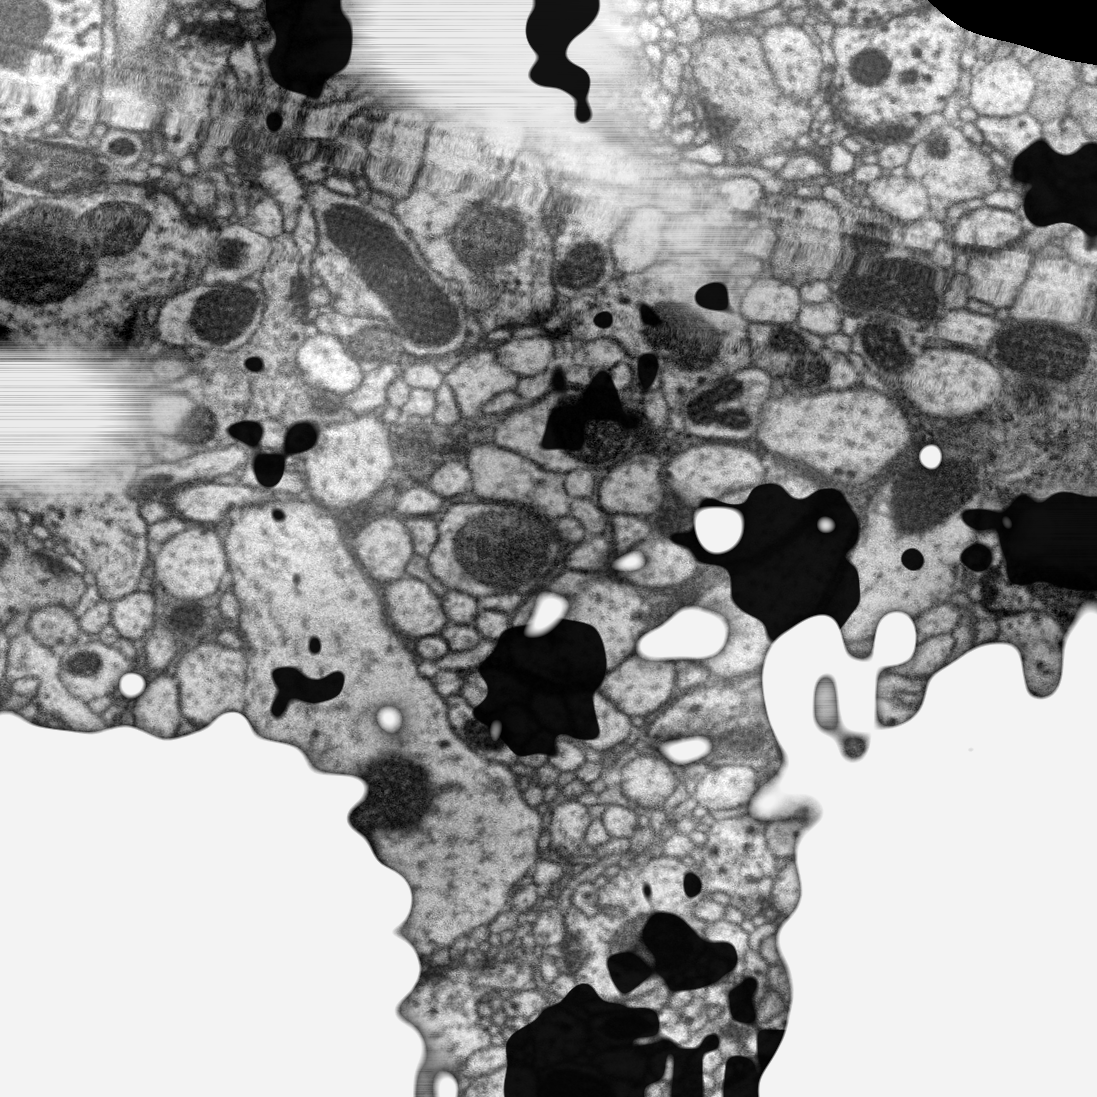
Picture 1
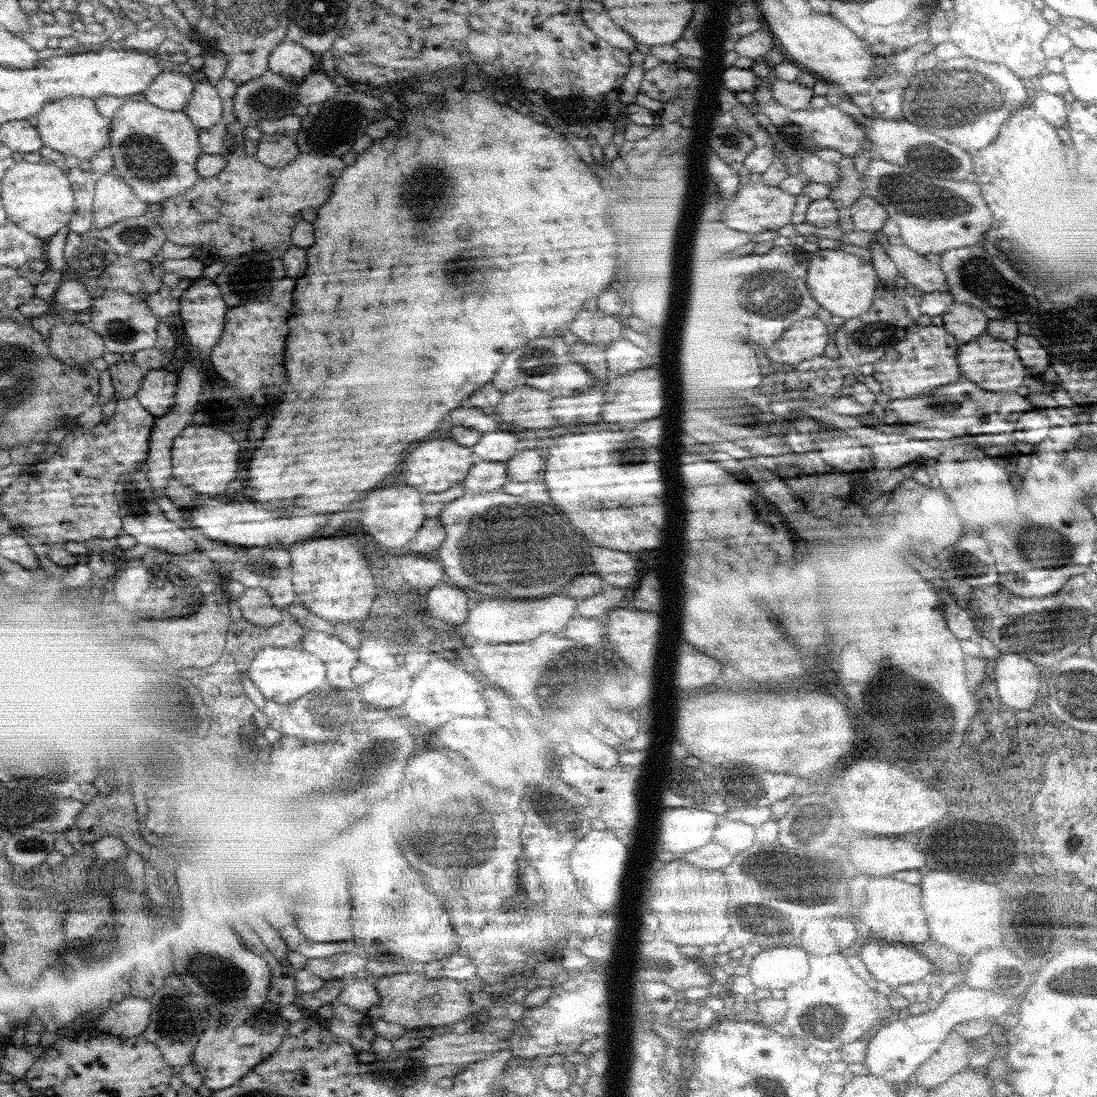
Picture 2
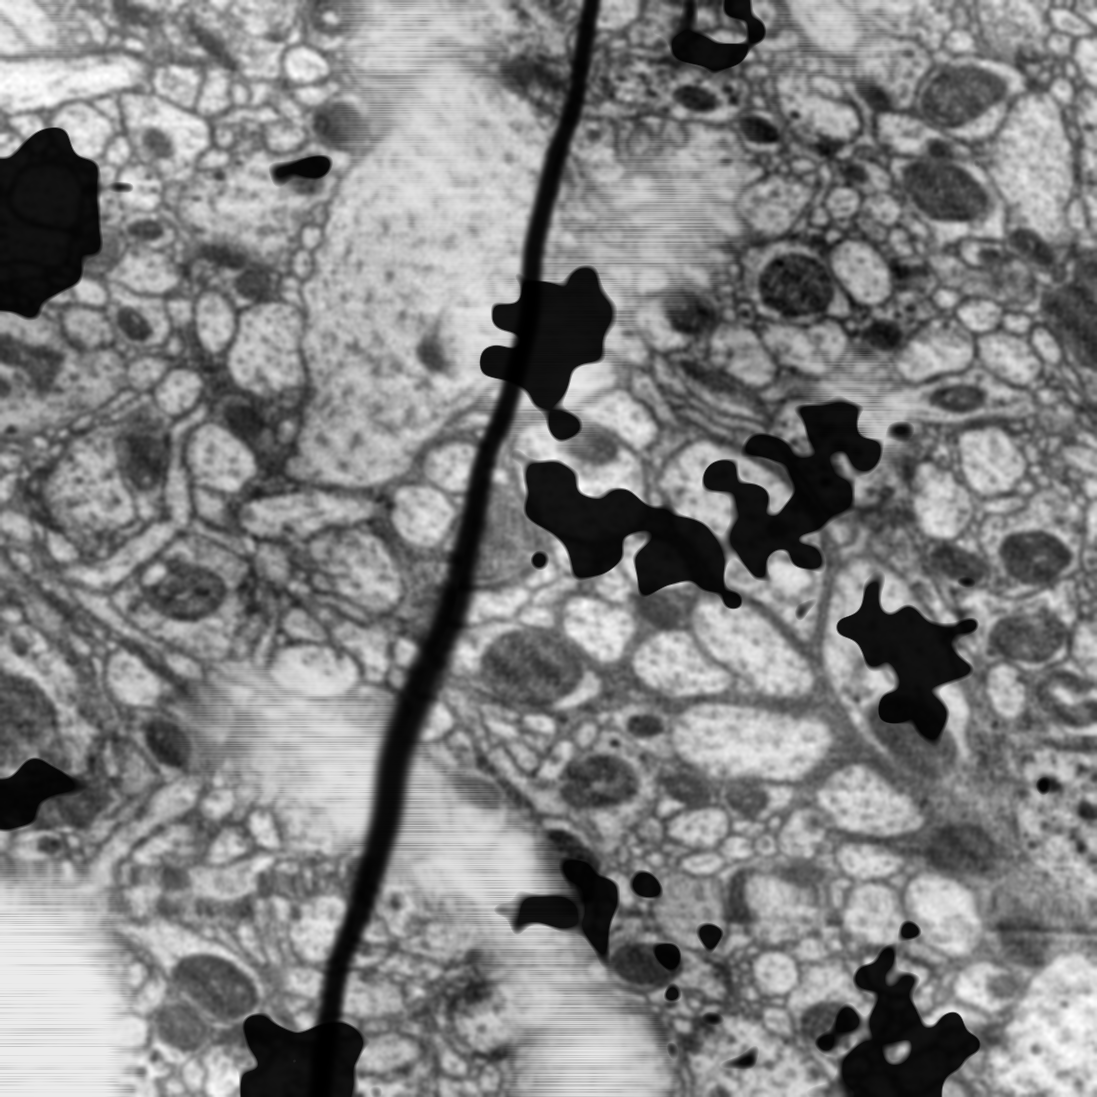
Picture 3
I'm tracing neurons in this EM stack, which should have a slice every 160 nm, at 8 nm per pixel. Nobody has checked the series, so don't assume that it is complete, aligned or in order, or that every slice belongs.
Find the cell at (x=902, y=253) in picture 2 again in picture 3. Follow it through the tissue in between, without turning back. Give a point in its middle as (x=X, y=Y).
(x=1014, y=275)

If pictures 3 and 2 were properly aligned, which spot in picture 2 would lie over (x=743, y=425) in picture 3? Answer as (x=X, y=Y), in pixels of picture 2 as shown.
(x=716, y=432)

